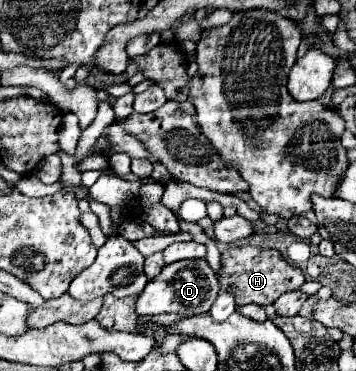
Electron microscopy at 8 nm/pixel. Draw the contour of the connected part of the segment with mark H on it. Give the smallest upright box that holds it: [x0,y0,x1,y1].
[219,246,305,304]

